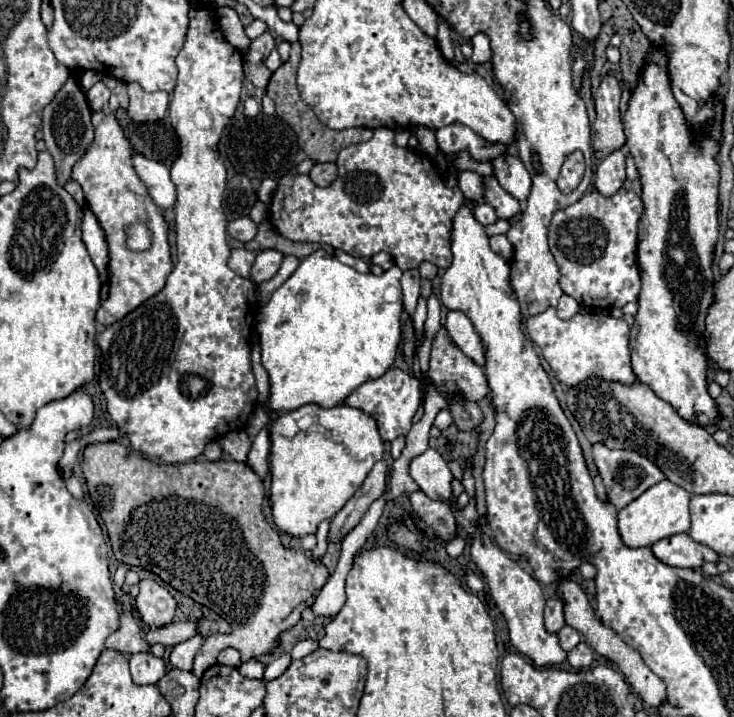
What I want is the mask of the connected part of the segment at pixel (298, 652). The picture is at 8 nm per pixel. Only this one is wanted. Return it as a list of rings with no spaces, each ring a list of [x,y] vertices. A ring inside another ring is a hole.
[[[302,640],[302,642],[298,642],[298,644],[292,648],[290,656],[292,656],[292,660],[298,660],[298,658],[304,658],[306,654],[314,652],[316,648],[318,648],[316,640]]]

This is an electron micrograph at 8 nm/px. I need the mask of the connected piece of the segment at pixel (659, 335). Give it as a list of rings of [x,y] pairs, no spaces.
[[[652,48],[648,64],[640,74],[640,84],[630,98],[624,114],[624,132],[628,150],[636,162],[642,182],[644,214],[638,224],[638,266],[642,288],[638,294],[638,314],[630,330],[632,370],[636,378],[668,402],[684,420],[700,426],[710,426],[718,420],[718,410],[706,386],[706,342],[704,318],[712,304],[712,258],[718,240],[718,164],[714,160],[718,142],[708,136],[696,136],[688,130],[684,114],[670,90],[664,50]]]

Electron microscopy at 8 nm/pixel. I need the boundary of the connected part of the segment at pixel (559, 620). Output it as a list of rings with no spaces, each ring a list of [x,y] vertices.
[[[550,598],[546,602],[544,626],[550,634],[556,634],[564,626],[564,614],[562,614],[562,600],[560,598]]]

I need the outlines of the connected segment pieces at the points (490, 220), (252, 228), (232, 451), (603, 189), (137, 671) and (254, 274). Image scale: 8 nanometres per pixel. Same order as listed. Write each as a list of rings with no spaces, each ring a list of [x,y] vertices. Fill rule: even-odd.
[[[478,204],[478,206],[474,208],[474,216],[476,216],[476,220],[478,220],[482,226],[494,224],[494,222],[498,220],[496,210],[494,210],[490,204]]]
[[[240,218],[240,220],[234,220],[228,224],[228,232],[232,238],[236,238],[240,242],[250,242],[256,236],[258,226],[250,218]]]
[[[228,432],[228,436],[222,436],[220,440],[222,450],[236,462],[246,462],[248,460],[248,452],[252,448],[252,442],[248,438],[246,432]]]
[[[616,150],[598,164],[594,184],[602,196],[614,196],[622,188],[624,182],[626,182],[624,154],[620,150]]]
[[[140,652],[130,656],[130,674],[136,684],[158,684],[158,680],[168,672],[166,662],[150,652]]]
[[[262,250],[260,254],[256,254],[256,260],[254,260],[252,270],[250,270],[252,282],[262,284],[262,282],[270,280],[278,272],[282,258],[284,256],[280,252],[276,252],[276,250]]]

